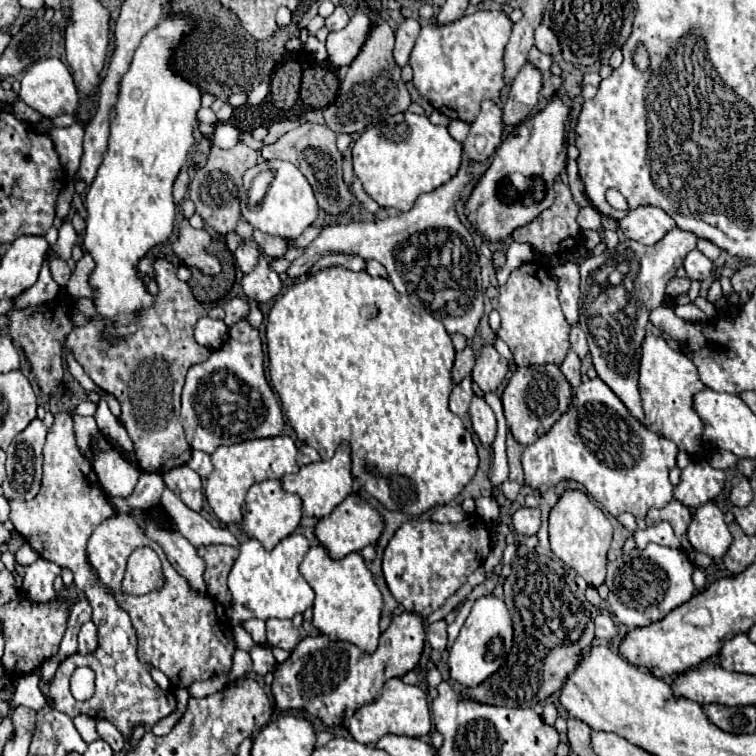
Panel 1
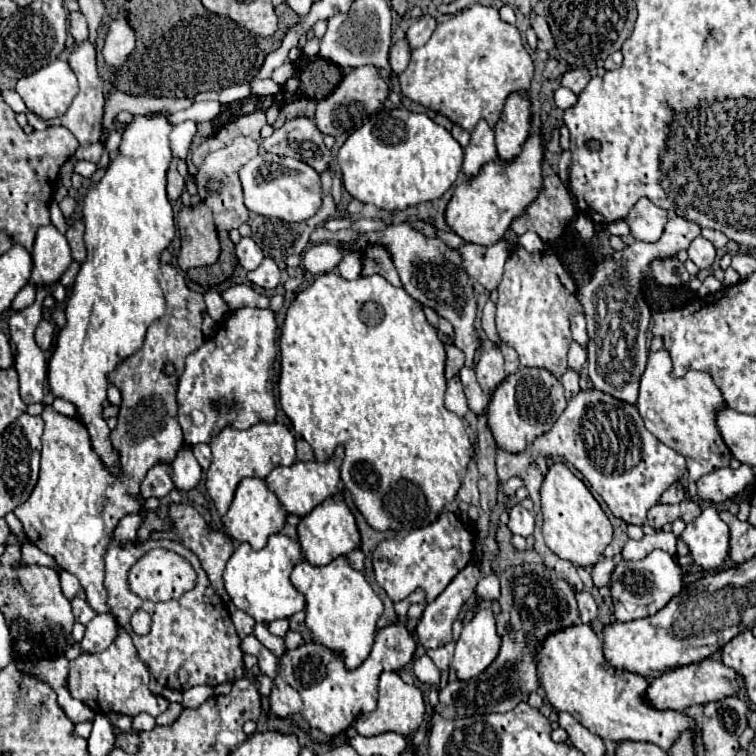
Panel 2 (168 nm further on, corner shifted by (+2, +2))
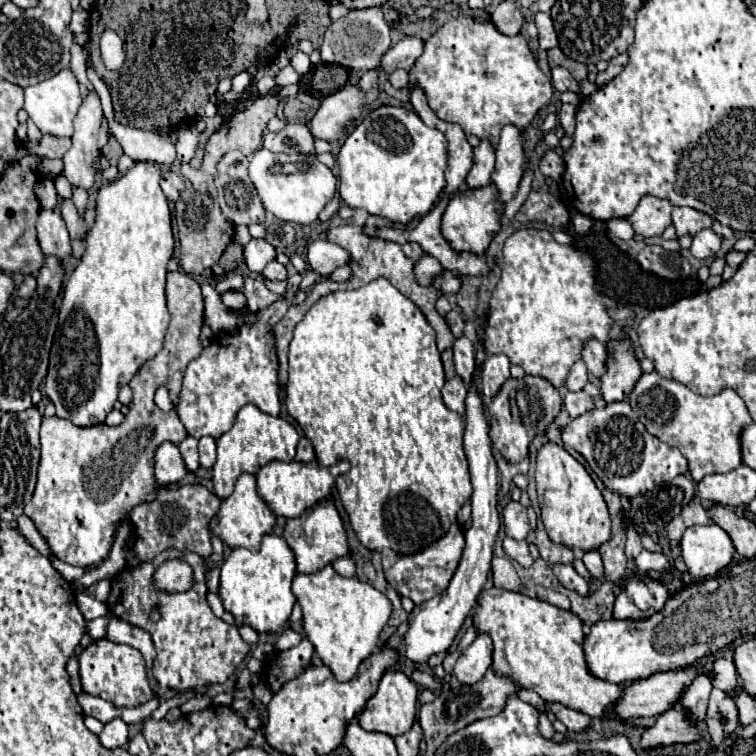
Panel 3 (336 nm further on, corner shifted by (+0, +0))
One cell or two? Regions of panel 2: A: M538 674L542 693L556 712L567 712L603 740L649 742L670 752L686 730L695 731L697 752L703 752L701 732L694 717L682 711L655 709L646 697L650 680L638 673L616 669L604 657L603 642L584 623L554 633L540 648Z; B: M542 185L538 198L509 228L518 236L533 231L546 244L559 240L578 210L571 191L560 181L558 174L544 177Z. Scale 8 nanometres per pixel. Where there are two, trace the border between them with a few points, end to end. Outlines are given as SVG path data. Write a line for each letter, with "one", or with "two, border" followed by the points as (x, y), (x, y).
A: one
B: one

